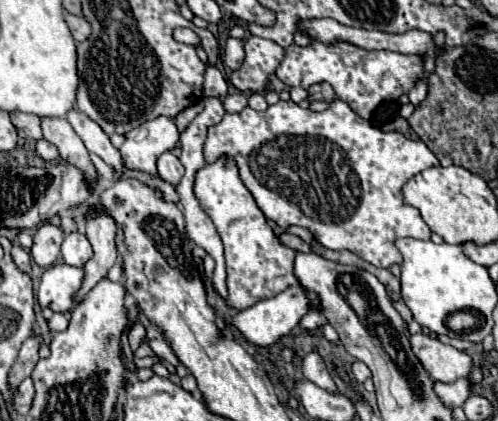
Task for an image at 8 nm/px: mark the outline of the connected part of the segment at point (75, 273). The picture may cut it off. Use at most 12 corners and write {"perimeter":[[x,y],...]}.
{"perimeter":[[52,265],[38,287],[40,307],[68,313],[84,269]]}

